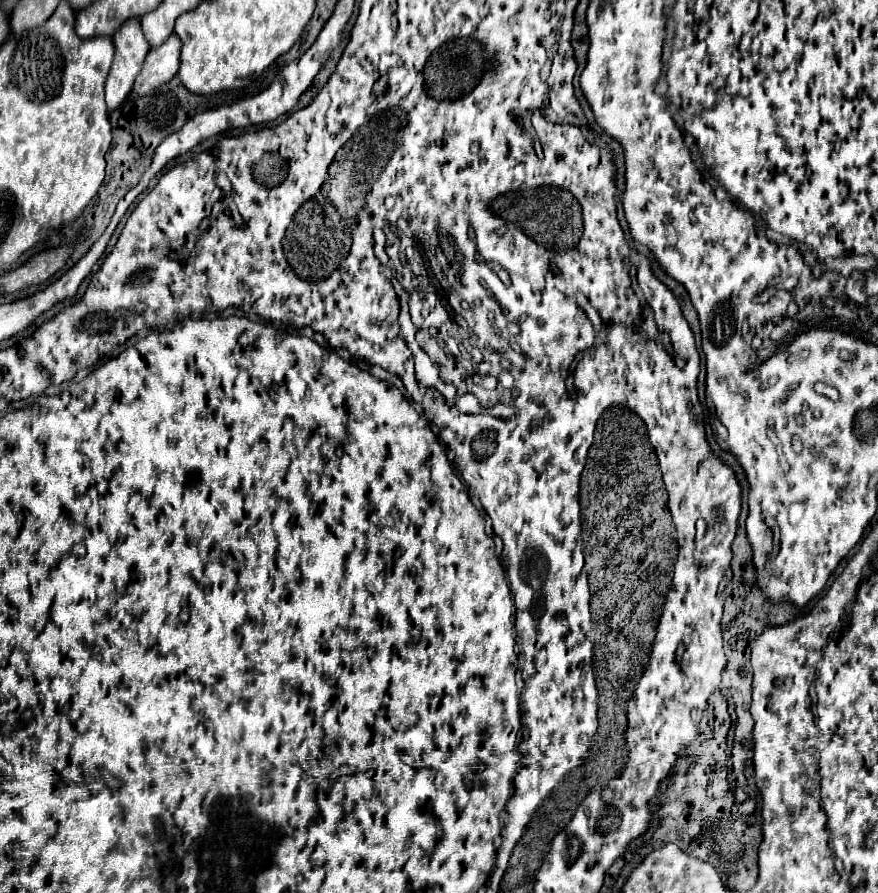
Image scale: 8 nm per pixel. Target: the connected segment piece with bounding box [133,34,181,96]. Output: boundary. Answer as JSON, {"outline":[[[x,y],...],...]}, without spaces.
{"outline":[[[171,34],[159,48],[149,50],[143,70],[135,80],[133,92],[145,96],[151,90],[167,84],[179,72],[179,56],[181,56],[179,36]]]}

